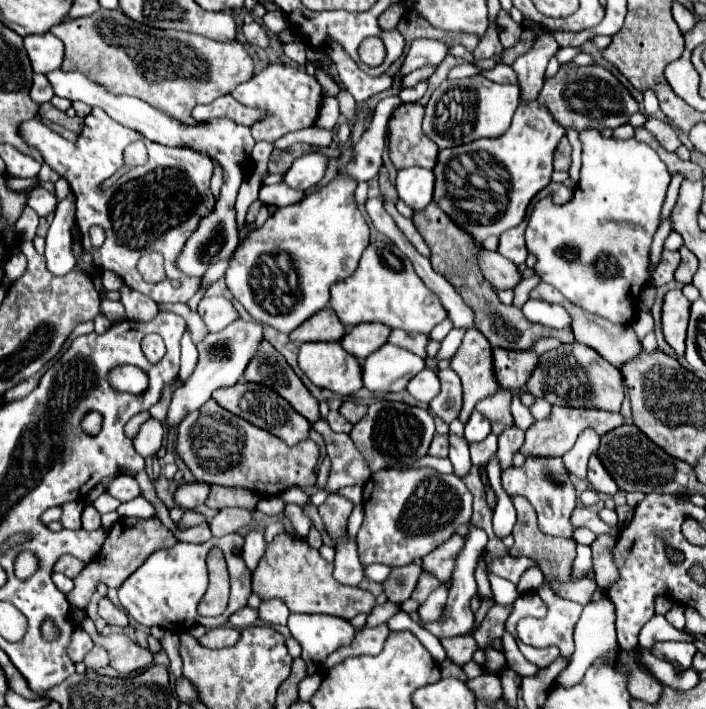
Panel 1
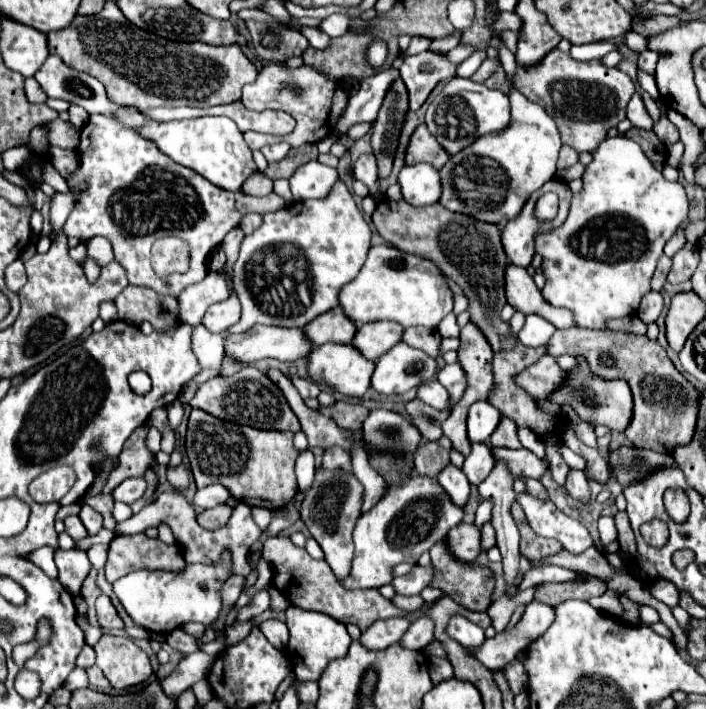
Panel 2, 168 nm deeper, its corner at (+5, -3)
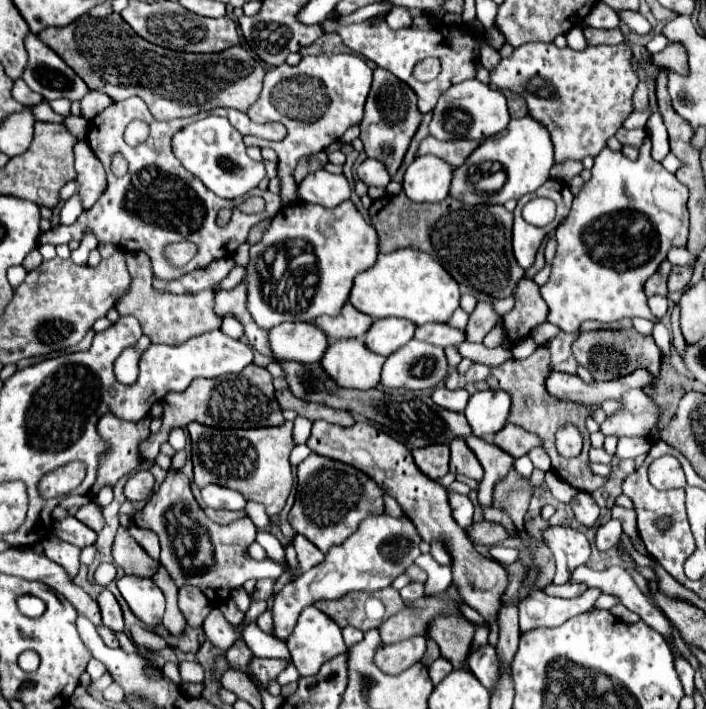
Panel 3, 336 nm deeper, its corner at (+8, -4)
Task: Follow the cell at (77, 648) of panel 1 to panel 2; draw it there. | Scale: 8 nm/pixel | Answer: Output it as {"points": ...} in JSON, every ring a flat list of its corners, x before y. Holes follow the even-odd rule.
{"points":[[84,645,82,653,80,653,80,657,78,657,78,667,86,669,86,667,92,667,94,663,96,663,96,653,94,653,94,649,92,649,90,645]]}

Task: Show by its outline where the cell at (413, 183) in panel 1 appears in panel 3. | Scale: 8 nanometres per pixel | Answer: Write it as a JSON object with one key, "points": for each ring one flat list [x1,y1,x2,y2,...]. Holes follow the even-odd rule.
{"points":[[437,156,415,158,403,180,403,192,413,202,441,202,449,194,453,168]]}

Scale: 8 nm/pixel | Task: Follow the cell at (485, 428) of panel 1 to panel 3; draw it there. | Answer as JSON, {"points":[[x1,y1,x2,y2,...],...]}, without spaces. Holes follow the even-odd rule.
{"points":[[483,390,475,392,469,398,465,408,467,422,473,430,473,436,491,440,507,424,511,398,503,390]]}

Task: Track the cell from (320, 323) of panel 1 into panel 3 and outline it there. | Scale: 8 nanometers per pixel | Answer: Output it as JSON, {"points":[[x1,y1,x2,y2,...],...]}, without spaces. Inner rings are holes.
{"points":[[347,302,337,316,319,316,313,324,319,330,325,332,329,342,335,342,335,340,341,340,341,338,359,338,359,340,363,340,371,322,373,320,369,316,357,312]]}

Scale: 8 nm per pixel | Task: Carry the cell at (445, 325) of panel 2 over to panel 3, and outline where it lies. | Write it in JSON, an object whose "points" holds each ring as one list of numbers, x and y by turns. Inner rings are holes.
{"points":[[457,308,455,312,453,312,453,316,447,320,447,324,451,326,451,328,457,328,457,330,463,330,465,328,465,324,467,324,467,318,469,318,469,314,465,312,465,310,461,310,461,308]]}

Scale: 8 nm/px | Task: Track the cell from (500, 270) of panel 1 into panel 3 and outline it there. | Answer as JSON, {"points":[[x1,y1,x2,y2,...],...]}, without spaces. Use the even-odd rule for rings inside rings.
{"points":[[523,278,515,288,513,310,509,310,503,316,505,332,507,332,509,340,517,342,523,336,527,336,535,326,539,326,547,320,547,314,549,314,549,308,539,294,539,286,533,280]]}

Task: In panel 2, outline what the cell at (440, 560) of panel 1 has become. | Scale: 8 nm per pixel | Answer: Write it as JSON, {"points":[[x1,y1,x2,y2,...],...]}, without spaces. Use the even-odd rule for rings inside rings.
{"points":[[458,523,448,531,448,547,460,561,476,561,480,555,480,529,474,523]]}

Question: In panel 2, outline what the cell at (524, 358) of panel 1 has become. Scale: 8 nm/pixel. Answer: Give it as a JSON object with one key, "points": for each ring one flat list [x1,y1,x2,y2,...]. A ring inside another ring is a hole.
{"points":[[544,355,538,363,524,369,516,377,516,383,538,401,548,401,548,395,552,395,552,391,564,383,564,375,568,375,568,371,564,371,552,355]]}

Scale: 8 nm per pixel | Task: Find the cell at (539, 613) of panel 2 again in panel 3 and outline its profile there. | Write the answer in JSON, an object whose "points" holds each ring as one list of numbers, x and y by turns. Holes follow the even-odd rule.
{"points":[[587,588,579,598,553,598,541,590,533,590,519,604,519,630,521,634,535,628,553,628,561,626,571,616,587,612,593,608,595,600,601,596,599,588]]}

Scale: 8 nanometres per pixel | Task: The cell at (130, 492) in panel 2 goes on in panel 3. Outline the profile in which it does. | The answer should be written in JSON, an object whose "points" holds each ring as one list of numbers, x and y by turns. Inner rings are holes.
{"points":[[139,470,139,472,135,472,129,480,127,480,127,484,125,484,125,488,123,488,123,492,125,492,125,498,129,500,129,502,139,502,139,500,145,500,149,494,151,494,151,490,153,490,153,476,151,476,151,472,149,470]]}

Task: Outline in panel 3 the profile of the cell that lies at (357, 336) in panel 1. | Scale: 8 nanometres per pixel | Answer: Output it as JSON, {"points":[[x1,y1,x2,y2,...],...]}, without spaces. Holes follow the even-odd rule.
{"points":[[383,318,375,320,365,334,365,346,381,356,393,354,397,348,407,344,413,338,415,324,403,318]]}

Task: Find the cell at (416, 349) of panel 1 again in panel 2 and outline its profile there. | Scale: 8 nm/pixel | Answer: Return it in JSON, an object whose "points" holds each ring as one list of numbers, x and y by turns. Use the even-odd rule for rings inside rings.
{"points":[[408,327,404,331,404,343,422,349,424,353,428,353,430,357,438,357,440,355,440,333,436,329,428,329,428,327]]}

